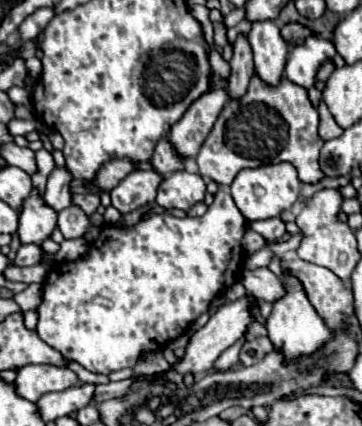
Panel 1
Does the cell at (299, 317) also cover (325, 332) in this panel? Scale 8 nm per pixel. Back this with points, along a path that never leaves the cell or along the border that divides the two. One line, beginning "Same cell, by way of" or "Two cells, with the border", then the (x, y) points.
Same cell, by way of (312, 330)

